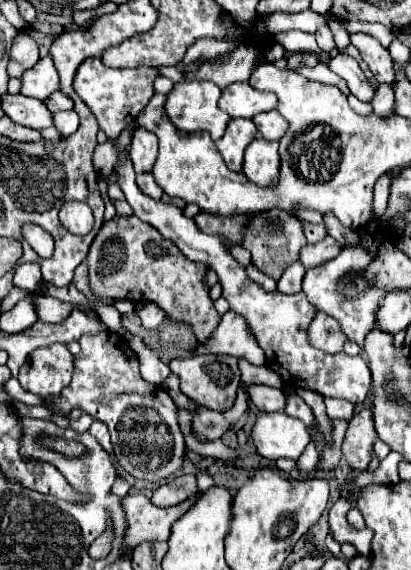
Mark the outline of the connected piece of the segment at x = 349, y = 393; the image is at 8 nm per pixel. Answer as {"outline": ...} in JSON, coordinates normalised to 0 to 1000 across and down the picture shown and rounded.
{"outline":[[[304,263],[290,270],[290,288],[280,291],[290,302],[290,326],[304,337],[309,354],[319,358],[324,372],[333,382],[348,389],[367,393],[397,418],[416,421],[436,439],[470,460],[494,463],[504,474],[523,474],[533,484],[533,498],[543,509],[543,523],[557,530],[557,540],[591,554],[625,596],[625,604],[645,614],[650,625],[650,642],[669,649],[689,670],[708,681],[742,681],[776,688],[781,695],[805,695],[805,698],[835,698],[844,705],[878,709],[888,695],[898,691],[903,681],[903,663],[898,663],[898,642],[883,625],[844,625],[844,621],[796,621],[786,614],[771,614],[752,607],[747,600],[747,572],[766,554],[766,540],[747,530],[742,516],[684,516],[684,512],[645,512],[635,502],[616,498],[601,488],[596,470],[557,446],[557,439],[543,432],[543,425],[528,414],[494,411],[479,393],[455,382],[431,361],[421,358],[397,358],[392,351],[372,351],[353,340],[328,323],[328,298],[314,284],[314,274]]]}

